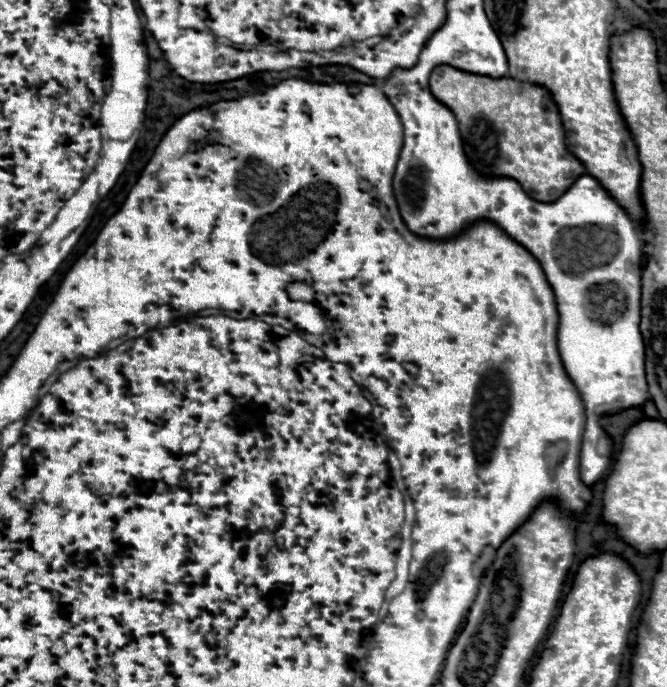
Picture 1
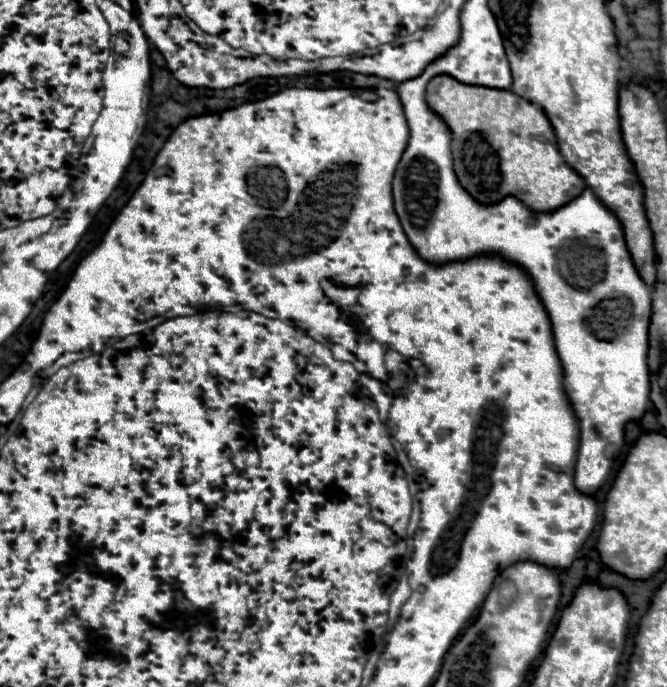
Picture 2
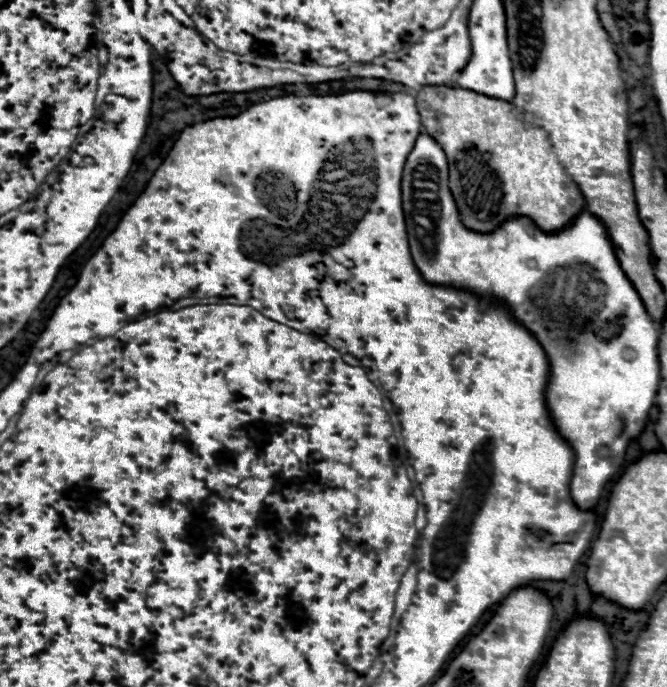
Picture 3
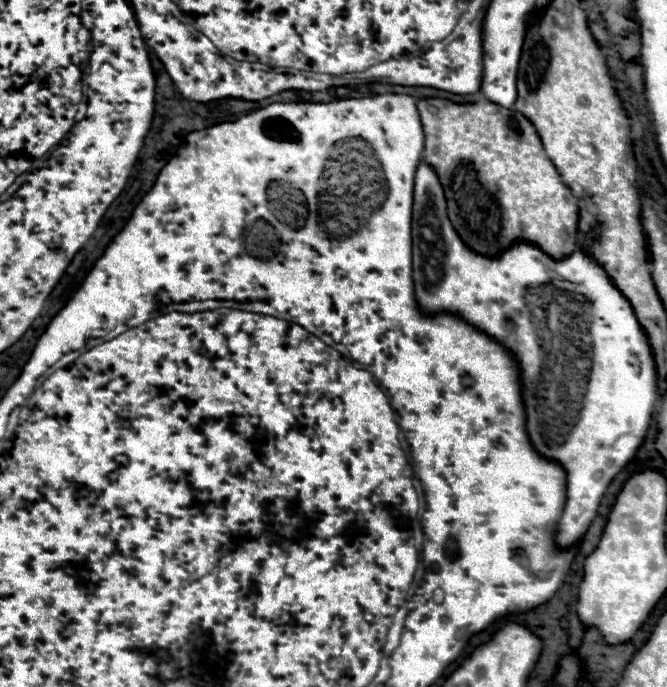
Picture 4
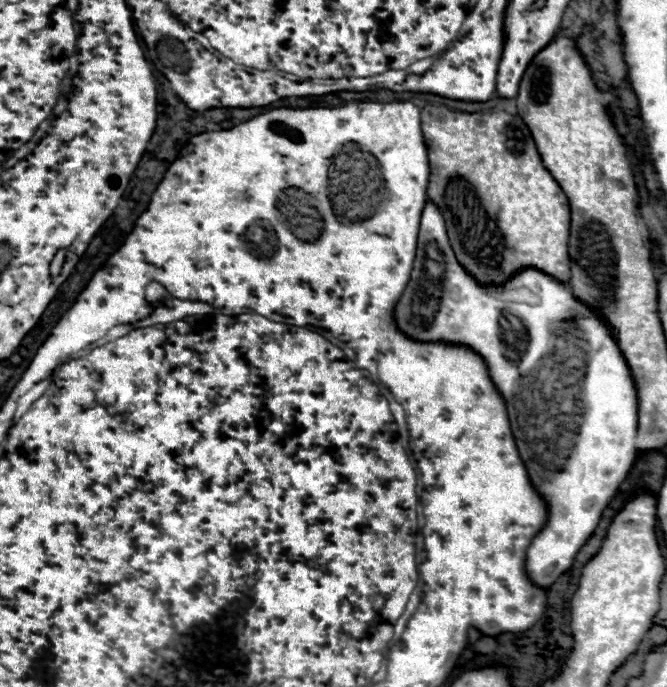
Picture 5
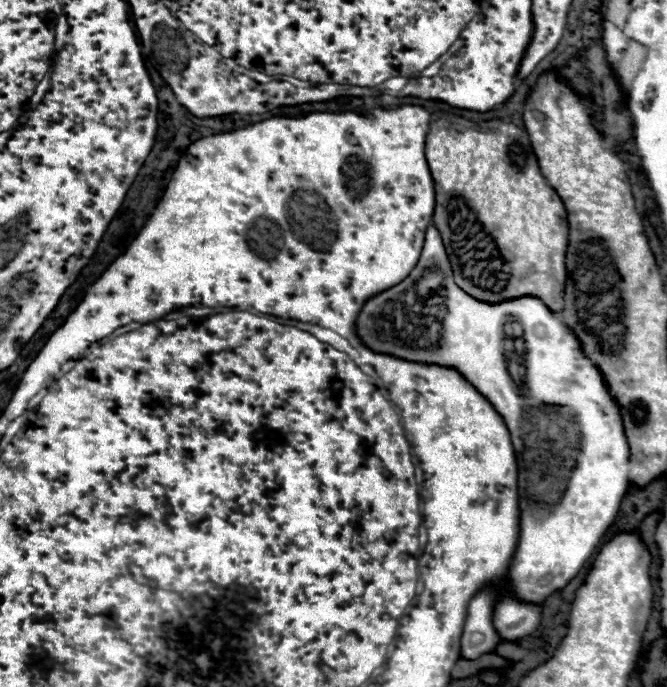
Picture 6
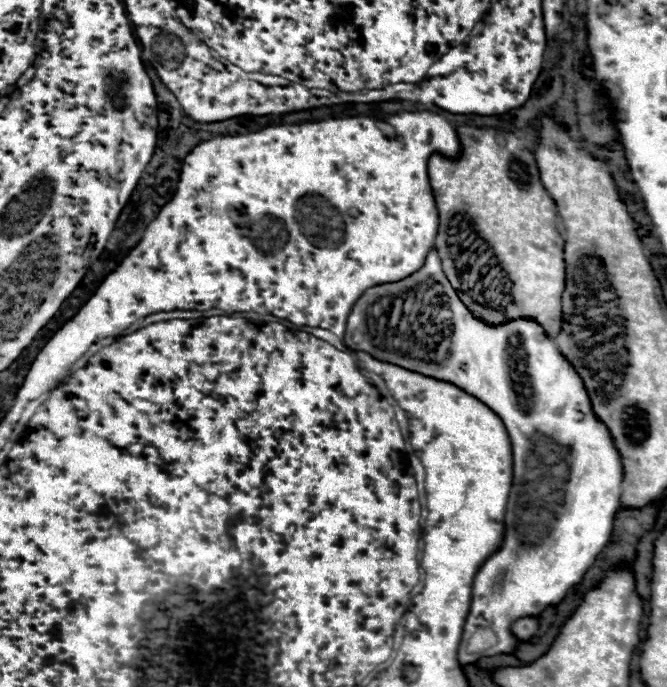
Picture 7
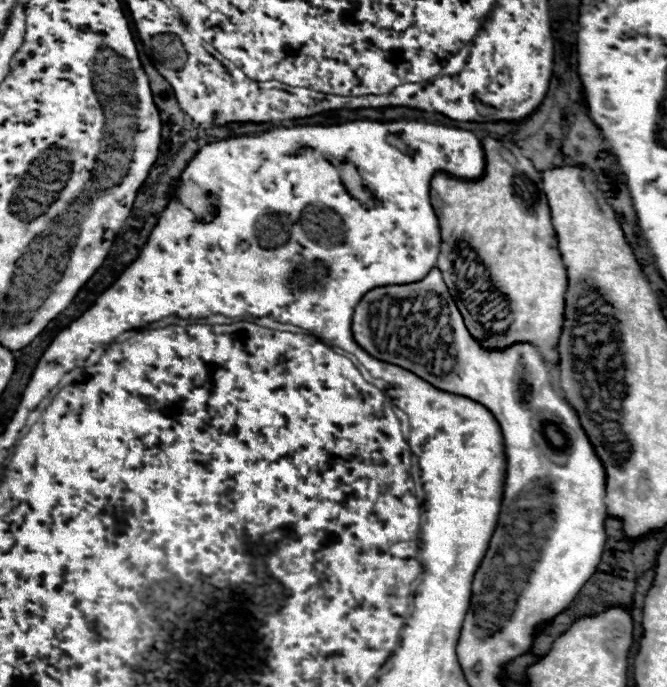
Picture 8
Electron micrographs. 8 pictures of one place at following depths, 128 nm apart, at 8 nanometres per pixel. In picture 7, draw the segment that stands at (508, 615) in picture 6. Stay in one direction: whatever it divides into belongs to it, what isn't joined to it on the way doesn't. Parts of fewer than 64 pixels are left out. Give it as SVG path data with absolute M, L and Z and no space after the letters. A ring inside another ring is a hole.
M520 618L512 624L512 632L520 638L520 640L528 640L536 634L538 630L538 618Z

